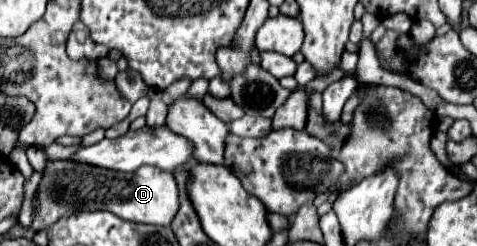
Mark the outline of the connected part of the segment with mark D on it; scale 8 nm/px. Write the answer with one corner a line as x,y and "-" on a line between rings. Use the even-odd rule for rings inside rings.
50,161
40,181
40,209
30,229
46,229
66,213
106,209
120,219
152,225
170,225
178,213
178,183
170,171
144,167
136,173
116,173
110,169
92,169
90,165
72,165
72,161

